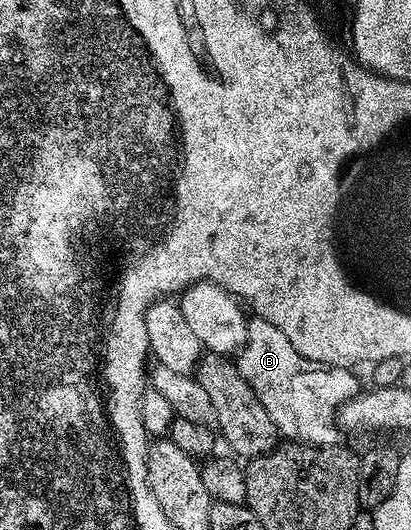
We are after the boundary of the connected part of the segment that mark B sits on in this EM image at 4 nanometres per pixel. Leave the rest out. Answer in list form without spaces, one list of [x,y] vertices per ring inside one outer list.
[[[252,316],[247,322],[247,341],[237,354],[237,364],[241,379],[253,387],[261,407],[269,411],[269,419],[279,429],[280,434],[288,442],[304,445],[333,445],[340,440],[341,429],[337,424],[337,414],[345,402],[360,392],[359,381],[350,368],[342,369],[336,365],[322,365],[316,361],[305,359],[273,323],[263,317]]]

